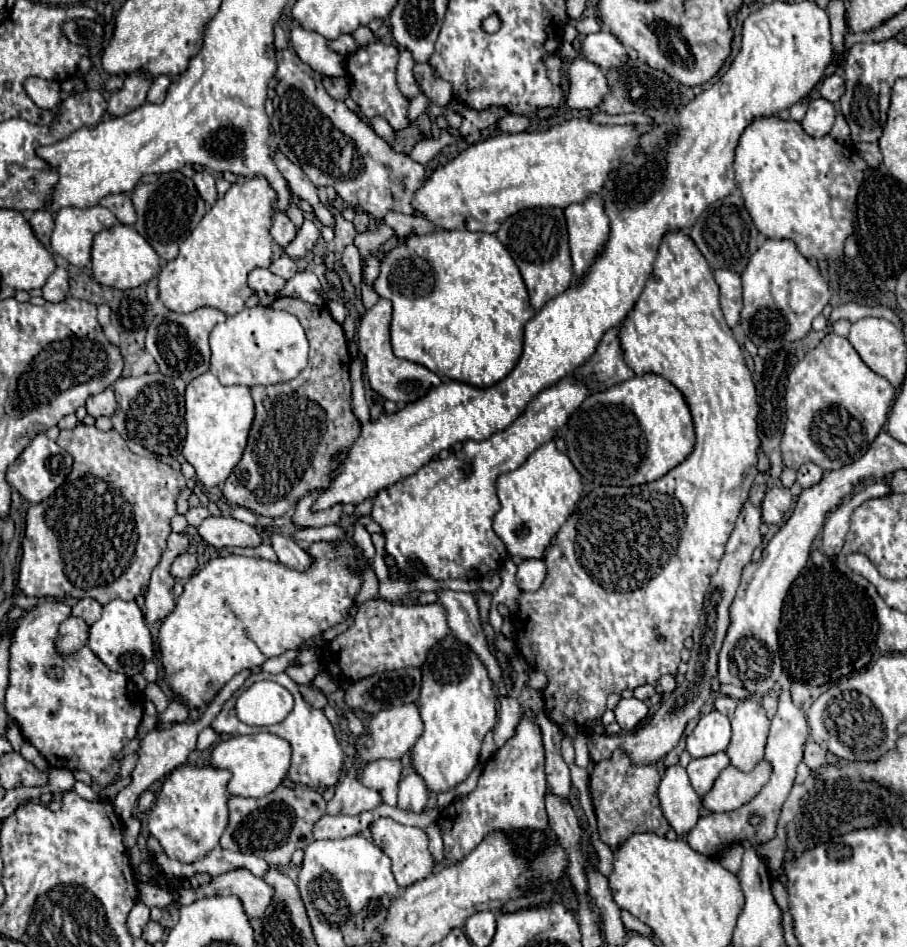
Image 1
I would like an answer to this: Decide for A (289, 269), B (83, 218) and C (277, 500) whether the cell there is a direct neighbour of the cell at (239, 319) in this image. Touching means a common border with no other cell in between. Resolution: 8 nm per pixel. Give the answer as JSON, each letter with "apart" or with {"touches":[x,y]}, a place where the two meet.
{"A":"apart","B":"apart","C":{"touches":[308,347]}}

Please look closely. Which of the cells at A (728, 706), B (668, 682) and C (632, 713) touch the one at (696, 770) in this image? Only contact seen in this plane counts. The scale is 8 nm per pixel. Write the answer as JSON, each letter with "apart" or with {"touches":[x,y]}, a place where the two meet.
{"A":"apart","B":"apart","C":"apart"}

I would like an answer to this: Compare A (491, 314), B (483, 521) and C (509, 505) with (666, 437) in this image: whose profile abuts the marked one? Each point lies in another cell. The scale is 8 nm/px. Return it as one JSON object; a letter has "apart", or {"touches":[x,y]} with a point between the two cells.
{"A":"apart","B":{"touches":[575,410]},"C":{"touches":[574,468]}}

